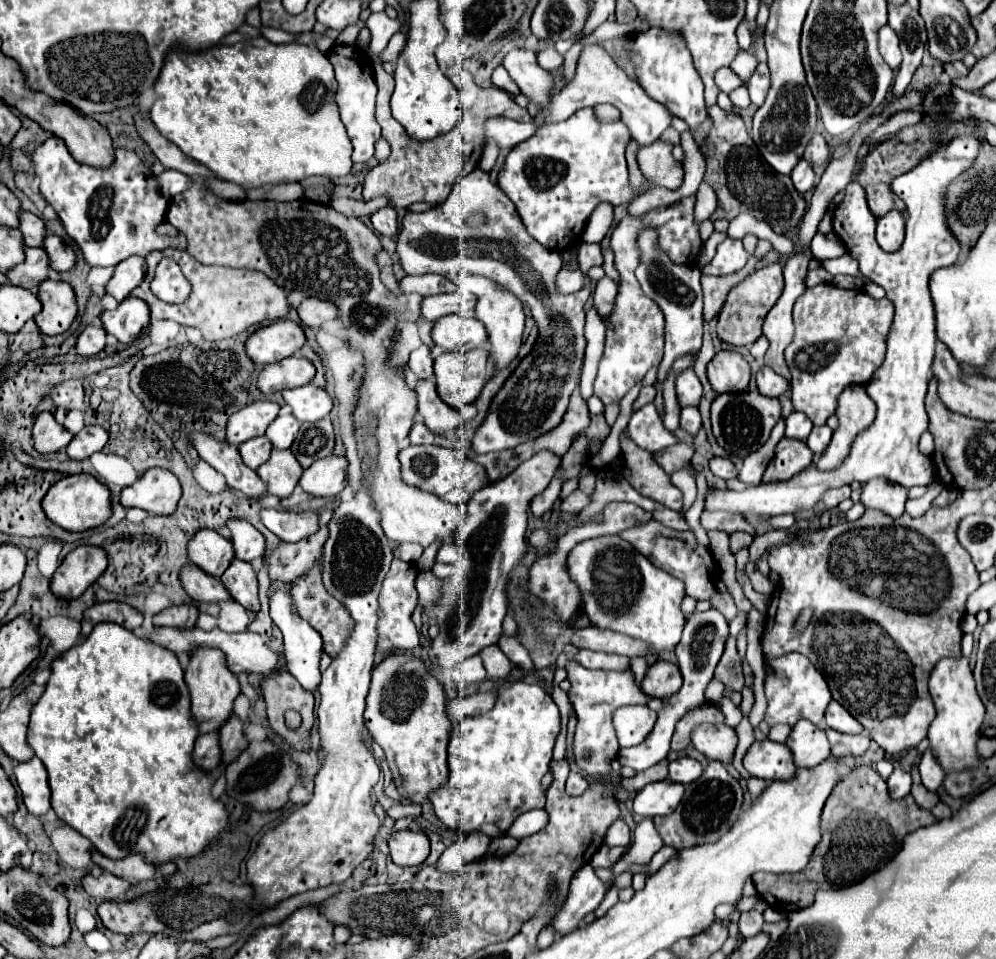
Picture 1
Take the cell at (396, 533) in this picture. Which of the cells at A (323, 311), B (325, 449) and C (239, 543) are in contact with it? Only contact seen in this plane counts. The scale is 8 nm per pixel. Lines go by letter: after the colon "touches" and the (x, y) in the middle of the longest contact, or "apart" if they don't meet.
A: touches (327, 300)
B: apart
C: apart

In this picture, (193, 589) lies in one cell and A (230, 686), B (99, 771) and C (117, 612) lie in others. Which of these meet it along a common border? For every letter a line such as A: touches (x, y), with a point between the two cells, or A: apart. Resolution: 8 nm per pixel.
A: apart
B: apart
C: apart

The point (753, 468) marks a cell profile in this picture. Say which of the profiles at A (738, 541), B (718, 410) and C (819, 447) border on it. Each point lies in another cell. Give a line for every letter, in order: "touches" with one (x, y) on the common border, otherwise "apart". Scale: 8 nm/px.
A: apart
B: touches (764, 442)
C: apart

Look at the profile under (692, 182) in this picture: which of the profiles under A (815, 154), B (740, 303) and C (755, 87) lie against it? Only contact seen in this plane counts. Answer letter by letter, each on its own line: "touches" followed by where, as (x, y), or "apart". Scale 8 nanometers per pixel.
A: apart
B: apart
C: apart

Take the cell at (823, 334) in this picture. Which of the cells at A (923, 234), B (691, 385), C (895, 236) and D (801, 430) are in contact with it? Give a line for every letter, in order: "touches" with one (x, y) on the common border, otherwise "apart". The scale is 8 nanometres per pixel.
A: touches (886, 338)
B: apart
C: apart
D: touches (805, 415)

